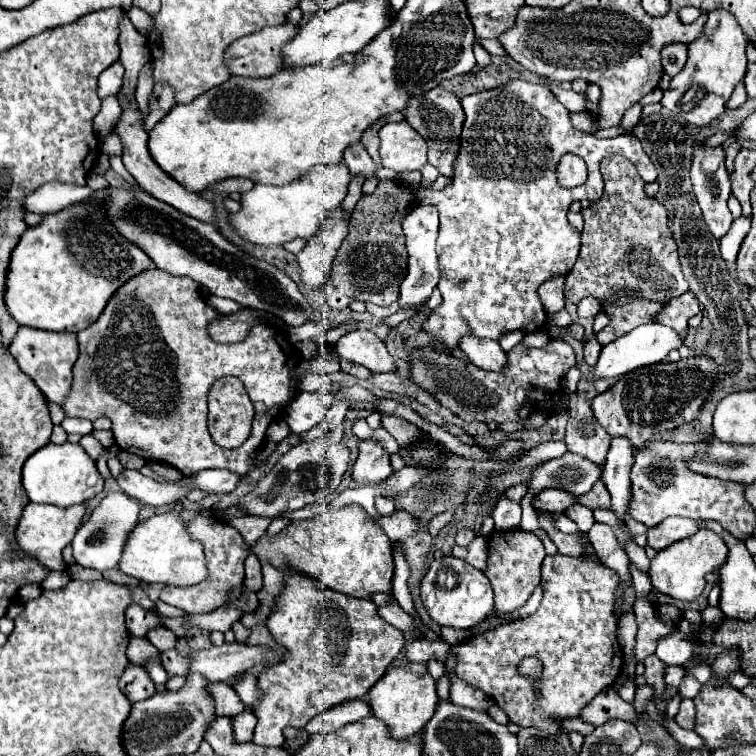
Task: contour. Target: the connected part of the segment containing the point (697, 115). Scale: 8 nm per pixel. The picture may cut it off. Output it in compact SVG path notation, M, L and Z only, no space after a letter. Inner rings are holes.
M710 12L702 36L688 44L686 68L672 78L670 88L664 92L664 108L694 126L708 126L712 120L722 116L734 88L746 76L746 46L748 38L730 12Z

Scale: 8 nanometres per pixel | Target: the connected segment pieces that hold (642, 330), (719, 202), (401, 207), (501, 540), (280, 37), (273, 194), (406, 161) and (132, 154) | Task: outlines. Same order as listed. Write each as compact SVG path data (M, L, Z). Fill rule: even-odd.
M644 324L640 328L634 328L632 332L616 338L614 342L606 344L598 356L598 362L590 368L590 372L586 374L588 382L598 382L604 378L618 378L622 374L628 374L636 368L642 366L650 366L656 362L662 362L670 350L678 350L684 344L684 340L680 338L680 334L668 326L662 324Z
M696 148L694 150L694 158L692 158L692 170L690 170L690 176L692 176L692 186L694 186L694 194L696 194L696 200L702 208L702 214L704 214L704 222L710 230L710 234L714 238L722 238L728 230L730 230L730 224L732 224L732 214L726 206L728 198L730 198L730 178L728 178L728 172L726 172L726 166L724 166L724 150L722 148L716 148L716 150L706 150L706 148Z
M380 180L370 196L362 196L350 218L348 236L344 238L334 258L332 274L322 288L330 308L348 308L348 304L354 298L378 306L388 306L396 302L400 282L408 272L408 254L404 246L402 220L412 208L416 208L416 204L416 192L400 180Z
M494 530L488 536L488 568L486 576L494 588L494 600L496 600L496 612L508 614L518 608L522 608L528 598L532 596L534 588L540 584L540 566L546 558L546 550L542 540L532 532L498 532Z
M282 22L280 26L266 26L260 32L238 38L236 42L232 42L226 48L226 54L224 54L224 62L230 68L230 74L258 78L258 76L274 76L276 72L284 70L286 62L282 56L282 48L288 40L292 40L296 36L296 32L298 32L298 26Z
M318 164L300 180L288 186L254 184L250 192L242 194L242 210L232 214L230 220L242 238L254 244L286 244L294 238L312 238L320 224L342 204L348 194L350 174L346 164Z
M390 122L380 128L380 164L396 174L422 170L426 160L424 138L408 122Z
M122 104L122 110L124 110L124 116L120 116L120 122L116 124L116 128L114 128L114 132L122 138L122 146L124 146L124 154L122 154L122 158L124 158L124 166L126 166L126 170L132 174L132 178L148 192L148 194L152 194L154 198L158 198L158 200L162 200L162 202L166 202L166 204L170 204L170 206L174 206L176 210L180 210L180 212L184 212L184 214L188 214L188 216L192 216L192 218L196 218L196 220L202 220L202 222L210 222L210 224L214 224L216 222L216 208L214 208L214 204L210 202L210 200L206 200L202 194L196 194L196 192L190 192L190 190L186 190L180 182L176 182L172 176L168 176L166 172L162 172L160 168L158 168L158 164L152 160L152 156L150 156L150 152L148 152L148 134L144 132L144 128L142 128L142 114L140 114L140 110L138 110L138 106L134 104L134 106L124 106Z

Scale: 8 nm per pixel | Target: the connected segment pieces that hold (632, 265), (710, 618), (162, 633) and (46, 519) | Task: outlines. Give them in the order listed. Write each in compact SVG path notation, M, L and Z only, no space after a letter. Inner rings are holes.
M608 155L602 159L600 172L604 176L604 196L600 202L594 202L590 208L582 210L584 230L582 230L582 248L574 268L566 276L564 294L570 302L578 304L582 298L592 296L600 300L602 306L618 302L618 292L634 294L646 300L668 302L688 290L688 282L682 274L678 260L678 246L674 242L672 230L668 228L668 212L656 200L644 192L644 180L638 176L630 161L620 155Z
M706 606L706 608L702 610L702 620L704 620L706 626L710 626L710 628L718 628L718 626L722 624L722 620L724 620L724 614L722 614L718 608L710 608L710 606Z
M160 626L160 628L154 628L150 634L148 634L148 640L160 650L160 652L166 652L166 650L172 650L174 646L176 646L176 642L178 642L178 638L176 638L176 634L172 632L172 630L168 630L168 628L164 628L164 626Z
M30 502L16 528L16 542L20 552L36 558L42 566L48 570L66 570L66 564L62 562L62 550L72 542L76 530L82 524L84 516L84 504L80 506L68 506L68 508L56 508L56 506L46 506L46 504L34 504Z

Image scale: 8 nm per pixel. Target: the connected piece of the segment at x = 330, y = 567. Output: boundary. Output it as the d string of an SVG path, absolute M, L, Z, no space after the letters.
M358 504L322 512L308 520L296 520L274 538L262 536L256 542L254 552L260 560L266 558L276 568L296 568L298 572L322 580L328 588L354 598L370 598L374 592L392 590L392 542L372 520L368 520Z

